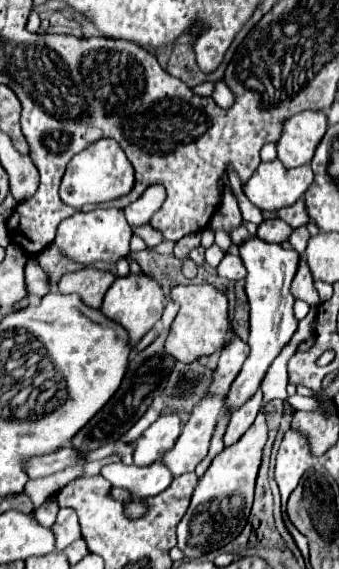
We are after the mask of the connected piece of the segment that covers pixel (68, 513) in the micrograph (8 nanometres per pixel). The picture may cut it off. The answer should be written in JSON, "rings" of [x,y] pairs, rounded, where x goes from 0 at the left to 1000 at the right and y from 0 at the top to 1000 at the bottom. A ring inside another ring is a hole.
{"rings":[[[174,895],[168,916],[150,926],[150,933],[162,937],[162,968],[186,972],[204,954],[215,954],[221,947],[239,944],[221,895]]]}

